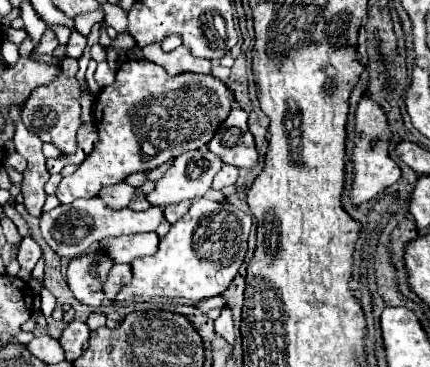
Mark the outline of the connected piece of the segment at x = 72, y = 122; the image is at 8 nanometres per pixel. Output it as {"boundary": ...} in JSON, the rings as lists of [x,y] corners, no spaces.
{"boundary":[[[67,57],[63,61],[59,61],[61,65],[61,73],[59,77],[55,77],[53,83],[39,87],[31,93],[29,101],[23,105],[21,109],[21,119],[23,125],[29,129],[29,133],[37,135],[43,143],[53,143],[63,155],[75,153],[77,149],[77,129],[81,125],[81,105],[79,105],[79,85],[75,79],[77,73],[77,61]]]}

